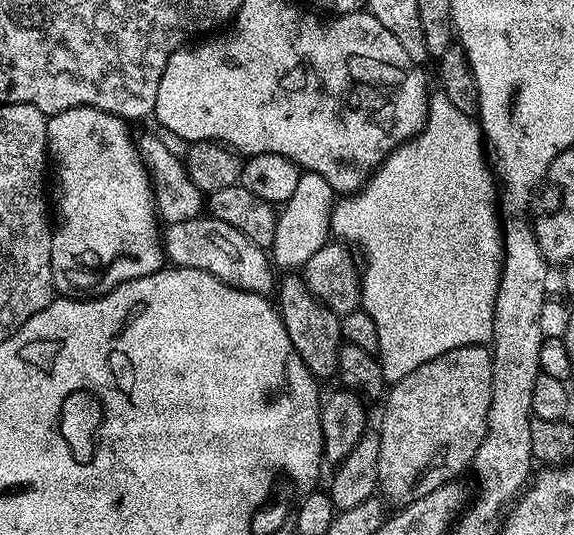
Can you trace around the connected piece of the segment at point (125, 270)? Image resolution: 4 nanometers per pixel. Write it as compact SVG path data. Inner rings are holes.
M89 106L61 110L47 121L47 155L53 165L53 176L55 172L53 208L59 211L60 220L51 233L51 269L55 292L60 297L104 296L125 282L145 278L164 267L161 228L157 223L151 179L147 177L147 167L127 128L130 128L128 121Z

